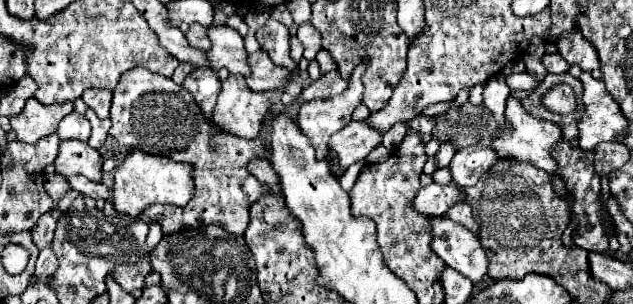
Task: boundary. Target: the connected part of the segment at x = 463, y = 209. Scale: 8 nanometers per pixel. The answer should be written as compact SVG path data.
M457 203L457 205L453 205L453 207L445 213L445 217L449 217L449 219L453 219L453 221L465 225L465 227L469 227L473 233L479 231L479 227L477 227L477 223L475 223L475 219L473 219L473 215L471 215L471 207L469 207L467 203Z

